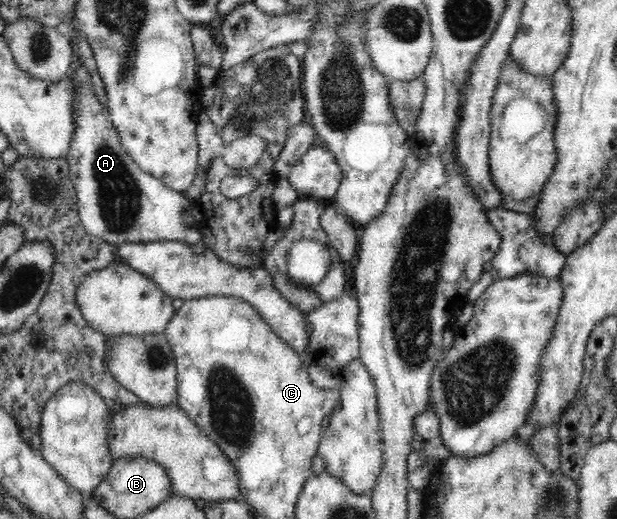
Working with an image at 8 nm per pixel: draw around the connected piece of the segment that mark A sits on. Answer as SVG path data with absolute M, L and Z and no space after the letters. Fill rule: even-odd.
M74 58L68 76L74 86L74 125L66 161L69 176L76 188L78 213L85 230L92 238L101 238L113 245L179 241L201 244L197 228L198 202L184 192L171 190L159 179L143 172L131 158L119 138L116 126L105 112L91 84L92 77L83 63Z

